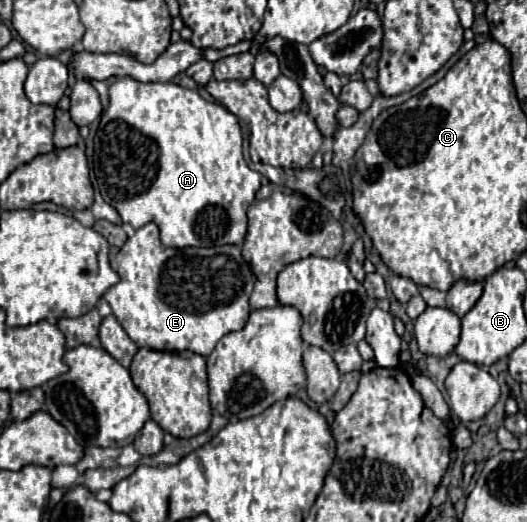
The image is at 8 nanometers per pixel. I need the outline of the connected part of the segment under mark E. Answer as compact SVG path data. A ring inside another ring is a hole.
M148 223L134 231L134 235L124 243L118 255L110 259L110 265L120 275L120 281L104 293L104 299L110 303L114 317L120 321L128 337L138 347L148 347L156 351L188 349L192 353L208 357L224 335L232 331L242 331L248 321L248 299L252 295L256 277L250 271L250 265L244 261L238 245L172 249L160 243L158 227L154 223Z

